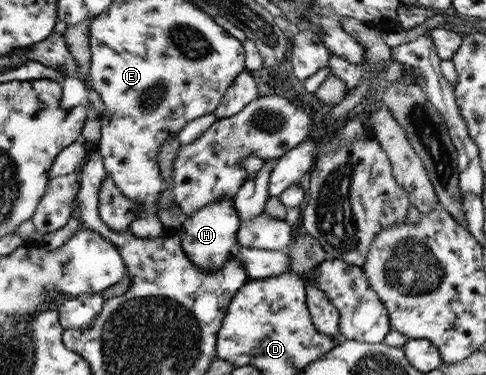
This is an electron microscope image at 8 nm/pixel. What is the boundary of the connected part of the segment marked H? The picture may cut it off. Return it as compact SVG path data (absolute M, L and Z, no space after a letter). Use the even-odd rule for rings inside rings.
M224 196L188 217L175 234L180 237L182 250L196 268L204 272L214 272L222 268L226 259L230 258L233 249L237 247L236 232L240 228L240 223L238 212L234 208L234 198Z

